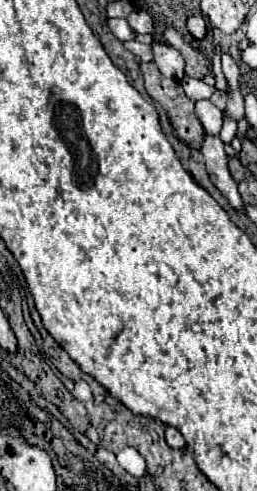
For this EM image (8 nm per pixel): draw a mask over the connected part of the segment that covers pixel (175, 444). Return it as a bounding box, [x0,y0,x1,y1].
[165,426,185,448]

